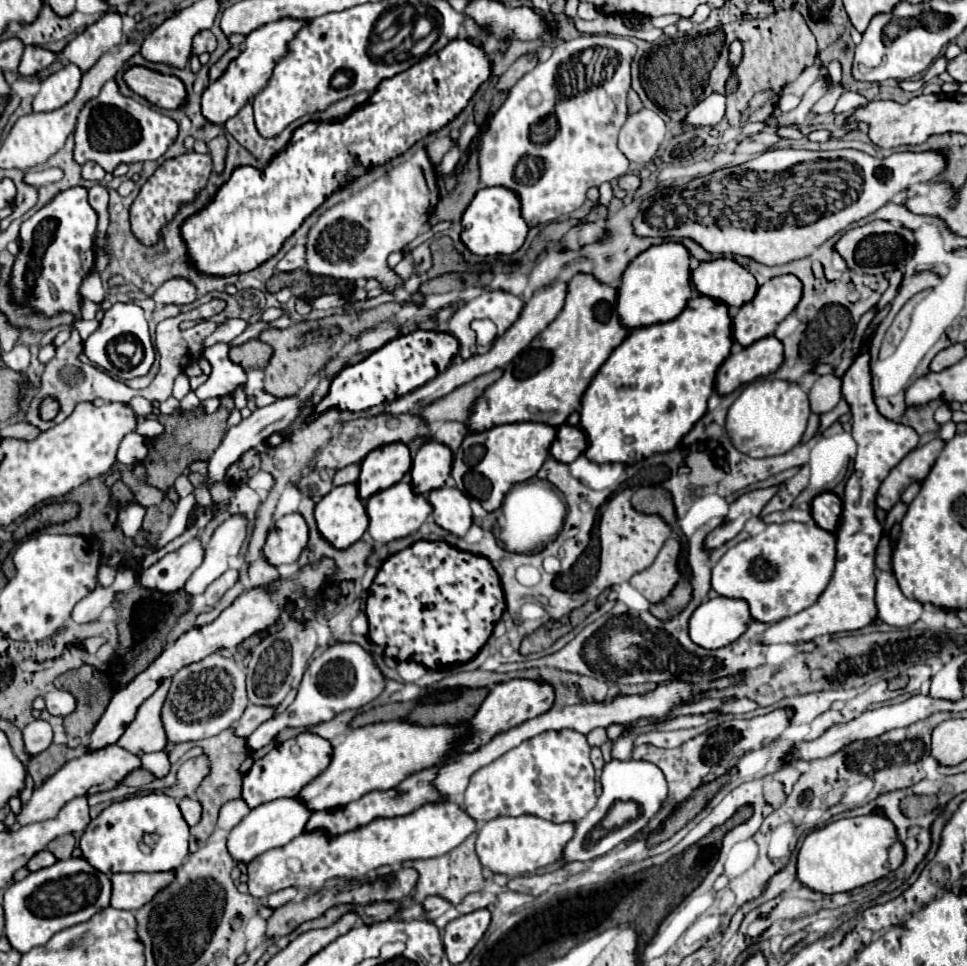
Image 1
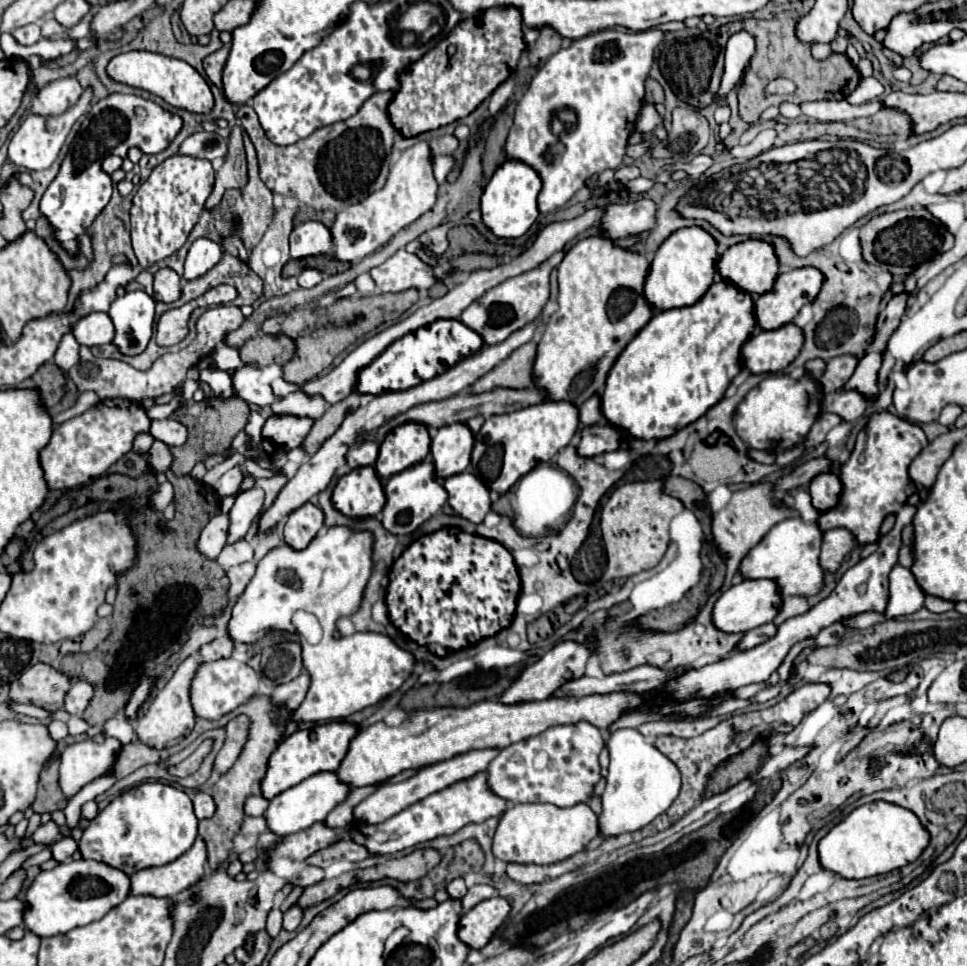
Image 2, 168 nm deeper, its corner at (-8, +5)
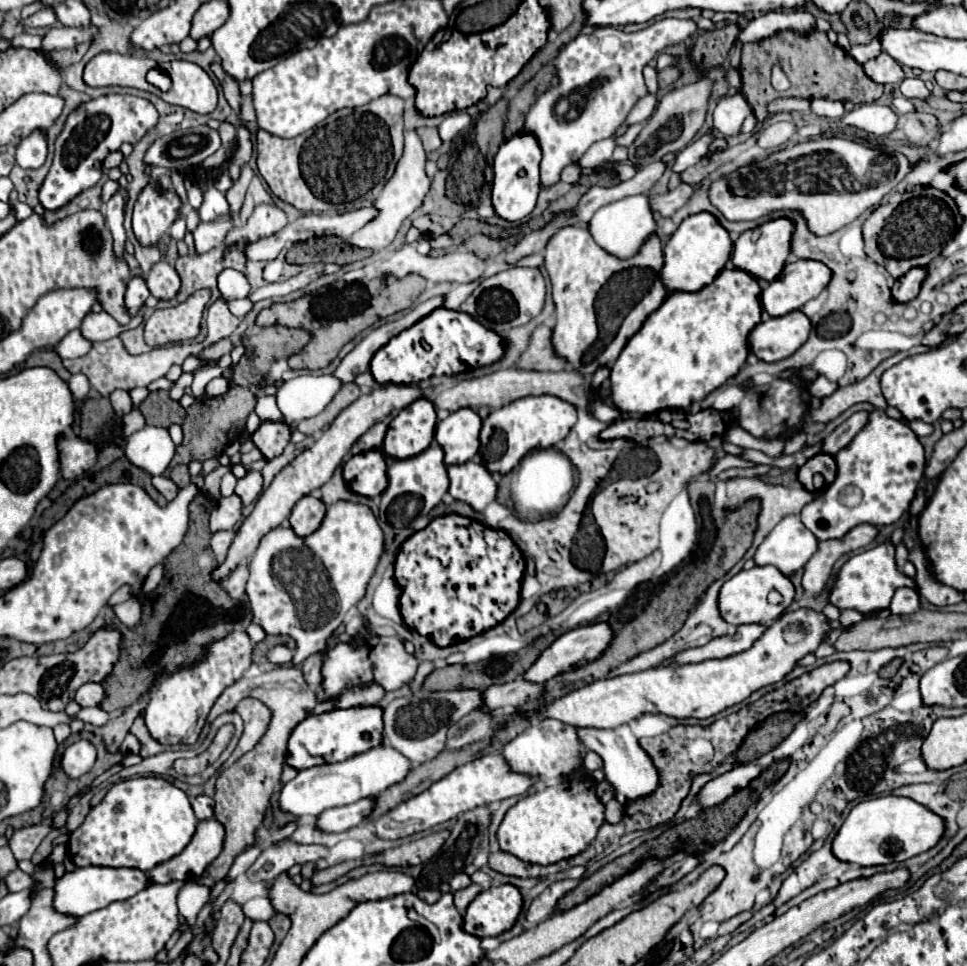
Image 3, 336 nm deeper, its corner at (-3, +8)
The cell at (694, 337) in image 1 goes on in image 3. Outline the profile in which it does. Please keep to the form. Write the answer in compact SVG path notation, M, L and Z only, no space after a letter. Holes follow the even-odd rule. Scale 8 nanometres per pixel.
M725 267L711 285L695 293L671 293L663 305L653 311L643 327L627 341L609 375L613 405L627 415L643 417L657 411L687 411L693 403L703 401L711 391L735 377L749 355L747 337L761 319L761 287L755 277L741 269Z

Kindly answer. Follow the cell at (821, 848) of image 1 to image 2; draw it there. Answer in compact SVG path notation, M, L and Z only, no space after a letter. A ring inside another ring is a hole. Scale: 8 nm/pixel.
M872 802L850 812L836 824L818 844L820 864L842 878L868 878L892 872L914 862L930 842L930 832L922 826L918 816L892 802Z

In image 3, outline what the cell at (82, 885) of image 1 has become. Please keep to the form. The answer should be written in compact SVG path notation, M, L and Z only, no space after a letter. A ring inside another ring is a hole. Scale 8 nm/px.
M77 867L73 871L67 871L63 877L55 879L53 885L53 909L57 913L69 915L69 917L83 917L87 913L93 913L97 909L103 909L115 901L123 901L139 893L143 887L147 887L149 881L143 871L139 869L111 869L111 867Z

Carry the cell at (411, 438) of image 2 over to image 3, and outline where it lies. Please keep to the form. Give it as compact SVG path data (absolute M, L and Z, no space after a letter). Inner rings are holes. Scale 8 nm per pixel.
M417 399L401 409L389 423L383 455L391 459L409 459L429 447L435 433L435 407L427 399Z

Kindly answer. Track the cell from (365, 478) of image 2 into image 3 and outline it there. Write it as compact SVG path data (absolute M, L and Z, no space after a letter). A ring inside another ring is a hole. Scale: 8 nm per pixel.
M367 451L353 455L343 465L343 479L347 487L363 497L379 497L387 487L387 465L381 451Z

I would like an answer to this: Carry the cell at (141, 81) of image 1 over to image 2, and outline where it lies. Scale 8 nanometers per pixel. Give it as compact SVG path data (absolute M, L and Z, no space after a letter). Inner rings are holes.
M124 52L114 56L108 66L106 66L106 74L122 84L134 86L134 88L142 88L150 94L160 96L164 102L188 110L188 112L196 112L196 114L208 114L214 108L214 96L212 90L208 86L208 82L184 60L176 60L176 58L168 58L156 52Z

